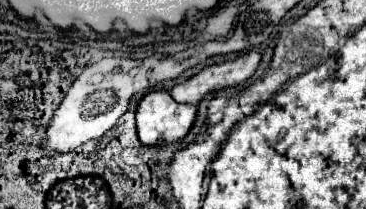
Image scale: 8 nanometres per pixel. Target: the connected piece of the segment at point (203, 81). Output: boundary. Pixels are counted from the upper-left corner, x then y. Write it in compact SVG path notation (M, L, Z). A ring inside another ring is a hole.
M249 52L235 60L207 66L193 78L189 78L181 84L175 84L171 88L171 96L179 104L195 104L197 106L205 94L209 94L213 90L229 88L229 86L239 86L245 80L249 80L255 74L259 62L261 62L261 54Z

